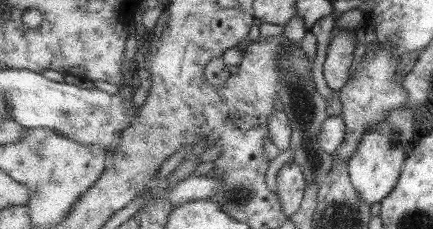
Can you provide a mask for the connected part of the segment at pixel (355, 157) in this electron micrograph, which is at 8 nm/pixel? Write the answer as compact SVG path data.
M407 108L392 109L377 123L368 127L355 151L349 156L348 175L353 187L358 191L362 202L366 204L380 202L397 183L399 171L403 169L405 151L413 139L413 117Z

